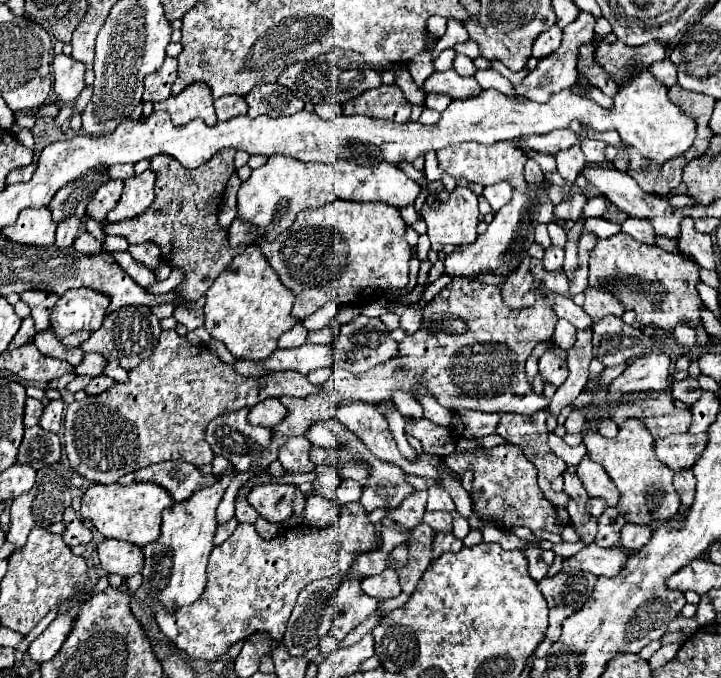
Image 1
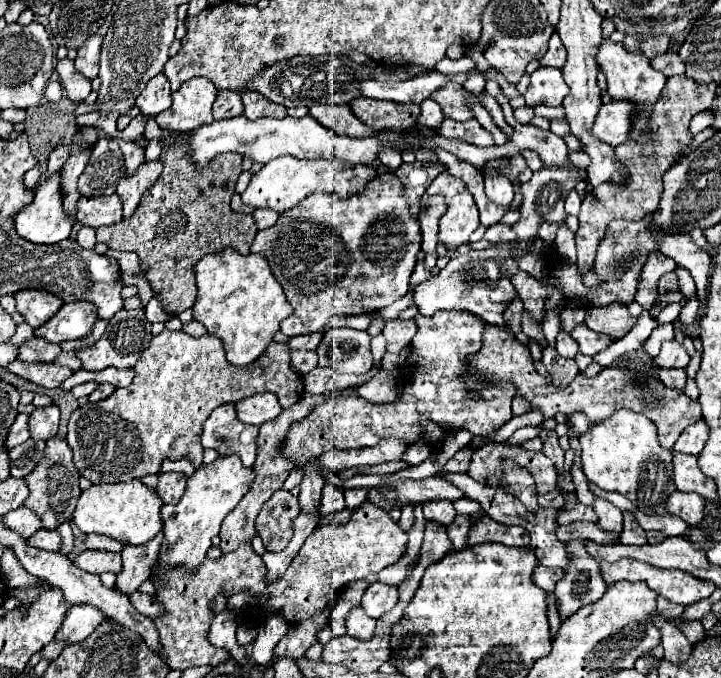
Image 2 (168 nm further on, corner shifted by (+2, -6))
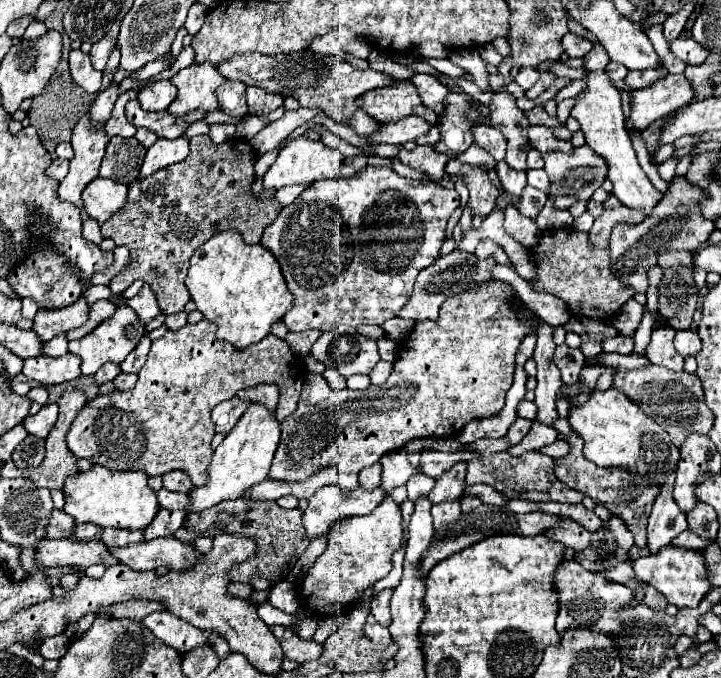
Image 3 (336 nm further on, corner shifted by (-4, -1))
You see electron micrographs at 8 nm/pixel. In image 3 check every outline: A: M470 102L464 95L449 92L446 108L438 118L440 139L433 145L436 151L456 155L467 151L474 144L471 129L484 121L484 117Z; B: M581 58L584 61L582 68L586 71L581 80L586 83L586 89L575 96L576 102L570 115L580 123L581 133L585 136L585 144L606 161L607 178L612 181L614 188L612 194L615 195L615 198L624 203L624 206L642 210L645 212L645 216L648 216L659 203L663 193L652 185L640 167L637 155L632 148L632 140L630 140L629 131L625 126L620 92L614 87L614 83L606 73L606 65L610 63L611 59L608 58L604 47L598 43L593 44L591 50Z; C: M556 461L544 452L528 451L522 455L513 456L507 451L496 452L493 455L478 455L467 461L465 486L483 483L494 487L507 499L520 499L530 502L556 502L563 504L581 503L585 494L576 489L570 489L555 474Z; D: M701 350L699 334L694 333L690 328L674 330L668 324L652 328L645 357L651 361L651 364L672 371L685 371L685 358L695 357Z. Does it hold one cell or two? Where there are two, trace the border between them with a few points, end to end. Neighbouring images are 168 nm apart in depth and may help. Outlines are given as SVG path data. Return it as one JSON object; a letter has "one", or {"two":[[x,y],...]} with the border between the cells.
{"A":"one","B":"one","C":"one","D":{"two":[[676,330],[672,343],[674,348],[684,358]]}}

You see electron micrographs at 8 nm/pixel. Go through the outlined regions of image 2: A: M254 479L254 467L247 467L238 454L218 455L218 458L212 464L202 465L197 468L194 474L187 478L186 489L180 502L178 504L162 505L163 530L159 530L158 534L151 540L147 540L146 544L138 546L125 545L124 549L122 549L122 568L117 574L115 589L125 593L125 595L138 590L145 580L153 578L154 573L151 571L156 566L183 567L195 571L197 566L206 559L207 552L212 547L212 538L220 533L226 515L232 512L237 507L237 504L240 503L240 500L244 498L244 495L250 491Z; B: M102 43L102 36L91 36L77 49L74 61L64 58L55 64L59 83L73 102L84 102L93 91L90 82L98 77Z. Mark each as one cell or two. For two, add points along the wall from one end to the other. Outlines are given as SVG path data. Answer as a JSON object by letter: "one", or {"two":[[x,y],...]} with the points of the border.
{"A":{"two":[[163,529],[164,534],[156,560],[158,565]]},"B":{"two":[[74,61],[74,66],[90,81]]}}

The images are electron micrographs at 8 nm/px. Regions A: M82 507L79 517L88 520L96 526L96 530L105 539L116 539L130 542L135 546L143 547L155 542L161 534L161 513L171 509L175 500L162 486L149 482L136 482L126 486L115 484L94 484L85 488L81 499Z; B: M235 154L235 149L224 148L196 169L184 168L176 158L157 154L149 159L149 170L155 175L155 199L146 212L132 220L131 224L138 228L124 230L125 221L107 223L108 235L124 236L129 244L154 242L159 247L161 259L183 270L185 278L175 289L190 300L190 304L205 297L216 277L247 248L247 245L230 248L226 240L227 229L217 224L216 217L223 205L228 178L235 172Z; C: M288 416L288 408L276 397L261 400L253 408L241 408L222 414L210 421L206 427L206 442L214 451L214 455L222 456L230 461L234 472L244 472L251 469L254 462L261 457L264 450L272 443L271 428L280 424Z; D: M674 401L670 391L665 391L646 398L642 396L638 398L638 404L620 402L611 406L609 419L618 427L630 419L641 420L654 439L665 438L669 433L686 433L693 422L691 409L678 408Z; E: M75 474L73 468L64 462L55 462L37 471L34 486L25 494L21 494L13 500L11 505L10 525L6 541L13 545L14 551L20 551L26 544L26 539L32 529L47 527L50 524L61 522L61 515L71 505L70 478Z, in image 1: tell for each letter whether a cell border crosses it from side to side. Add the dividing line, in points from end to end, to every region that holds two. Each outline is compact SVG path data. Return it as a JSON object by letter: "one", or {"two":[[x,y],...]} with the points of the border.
{"A":"one","B":"one","C":{"two":[[249,409],[247,419],[253,424],[269,429]]},"D":"one","E":"one"}

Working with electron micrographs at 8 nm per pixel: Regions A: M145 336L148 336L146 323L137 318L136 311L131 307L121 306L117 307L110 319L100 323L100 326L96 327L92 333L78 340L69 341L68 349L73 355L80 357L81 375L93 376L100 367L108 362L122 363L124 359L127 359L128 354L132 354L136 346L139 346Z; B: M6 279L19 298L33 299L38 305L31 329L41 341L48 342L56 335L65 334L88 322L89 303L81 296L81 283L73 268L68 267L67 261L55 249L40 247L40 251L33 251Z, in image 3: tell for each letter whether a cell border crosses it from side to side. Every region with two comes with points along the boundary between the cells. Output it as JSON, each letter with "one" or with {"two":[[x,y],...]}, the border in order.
{"A":"one","B":{"two":[[81,296],[62,308],[39,309]]}}

